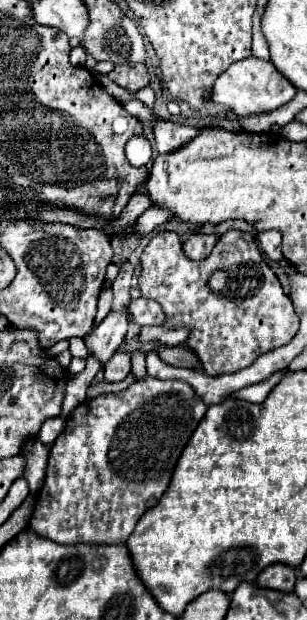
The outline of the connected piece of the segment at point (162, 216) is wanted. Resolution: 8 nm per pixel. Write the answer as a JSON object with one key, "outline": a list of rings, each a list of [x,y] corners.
{"outline":[[[151,206],[149,210],[145,210],[139,220],[137,220],[137,234],[147,236],[153,228],[157,228],[159,224],[167,222],[171,218],[171,210],[163,208],[163,206]]]}

